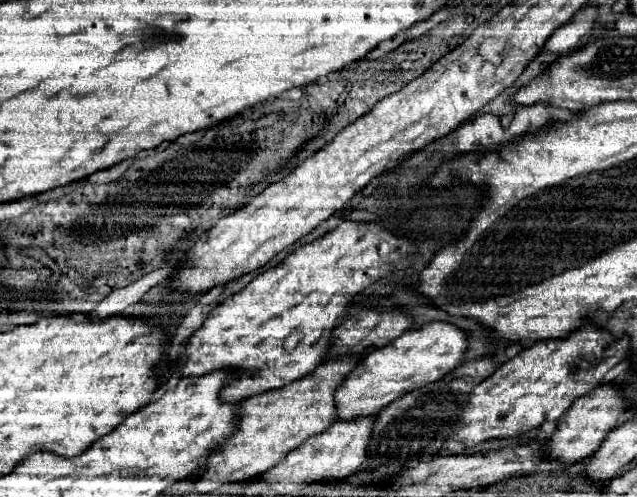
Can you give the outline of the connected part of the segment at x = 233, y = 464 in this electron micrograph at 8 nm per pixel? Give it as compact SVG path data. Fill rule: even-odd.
M347 355L335 361L321 363L313 373L293 383L245 399L239 405L239 431L207 459L199 479L209 481L249 481L259 477L269 467L279 463L289 451L299 447L305 439L323 433L335 423L335 403L333 393L339 383L349 375L349 371L359 363L359 355Z

